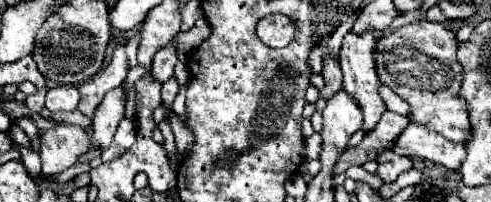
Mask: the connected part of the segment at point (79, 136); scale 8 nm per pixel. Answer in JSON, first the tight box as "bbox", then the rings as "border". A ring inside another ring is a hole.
{"bbox":[41,124,93,176],"border":[[[59,124],[55,130],[41,132],[43,176],[57,176],[71,168],[81,154],[93,146],[91,136],[83,128]]]}

